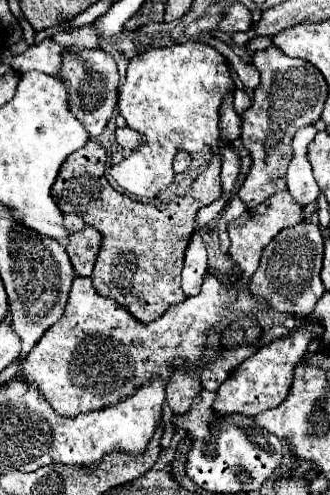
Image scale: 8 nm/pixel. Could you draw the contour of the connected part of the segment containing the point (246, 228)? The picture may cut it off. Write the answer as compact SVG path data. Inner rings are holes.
M284 189L284 191L274 193L270 199L266 199L266 203L260 203L258 207L248 209L244 215L240 215L238 219L228 223L228 237L230 237L228 253L232 255L232 259L236 261L236 265L242 271L242 277L240 277L238 285L250 281L252 273L258 267L258 259L262 255L262 247L266 247L266 243L270 243L270 239L274 235L278 235L282 229L292 227L292 225L296 225L300 221L304 221L304 207L294 201L290 191Z

